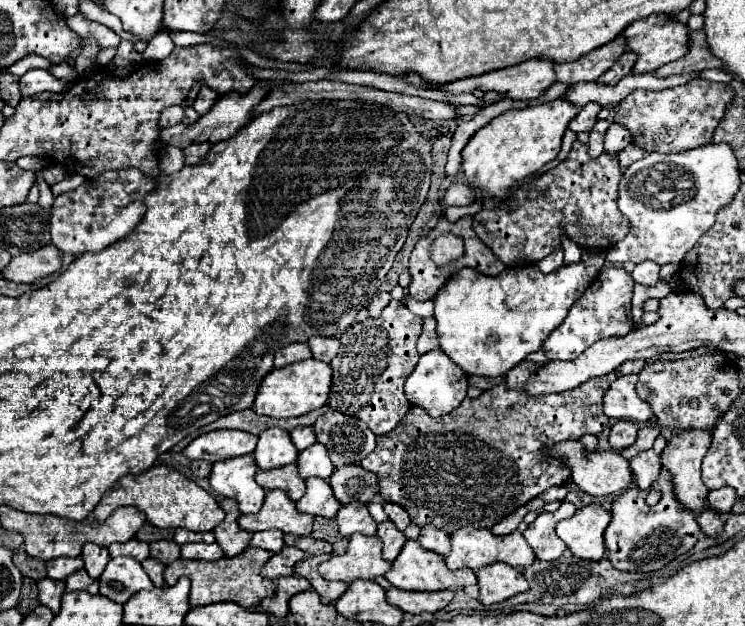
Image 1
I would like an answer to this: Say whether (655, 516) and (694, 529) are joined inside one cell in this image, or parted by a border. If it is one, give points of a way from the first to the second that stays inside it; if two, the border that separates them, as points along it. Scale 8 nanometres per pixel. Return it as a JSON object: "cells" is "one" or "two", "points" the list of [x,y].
{"cells":"one","points":[[677,517]]}

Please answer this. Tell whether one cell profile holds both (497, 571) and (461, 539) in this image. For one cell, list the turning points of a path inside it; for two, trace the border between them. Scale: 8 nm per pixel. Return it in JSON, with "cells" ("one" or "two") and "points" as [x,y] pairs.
{"cells":"two","points":[[475,571],[481,570],[484,566],[495,561],[504,562],[504,564],[509,564],[514,568],[522,570]]}

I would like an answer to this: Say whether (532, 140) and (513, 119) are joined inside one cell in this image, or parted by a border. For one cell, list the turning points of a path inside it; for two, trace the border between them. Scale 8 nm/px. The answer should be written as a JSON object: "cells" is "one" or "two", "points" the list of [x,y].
{"cells":"one","points":[[527,127]]}

